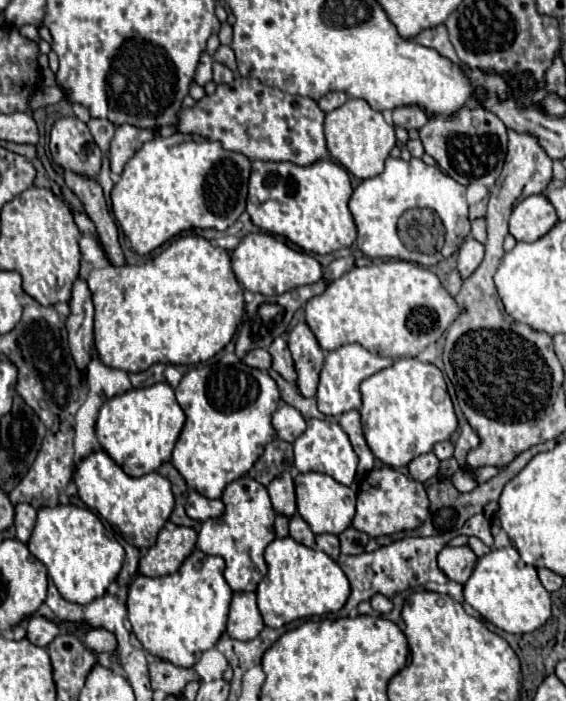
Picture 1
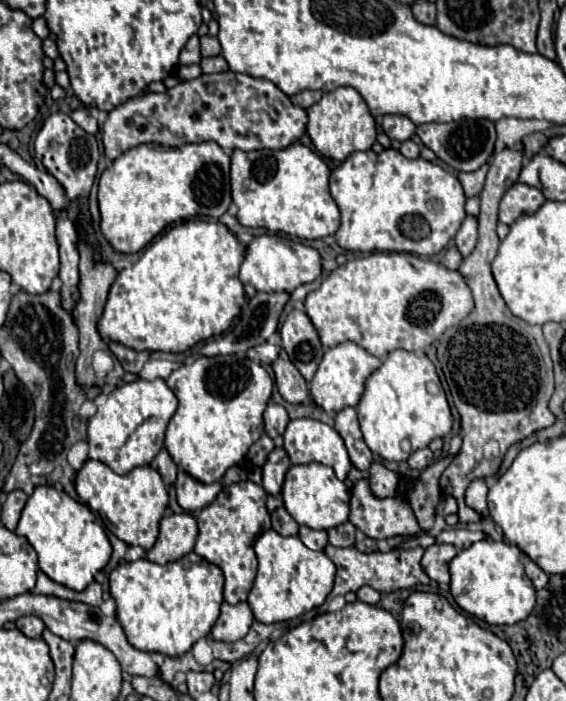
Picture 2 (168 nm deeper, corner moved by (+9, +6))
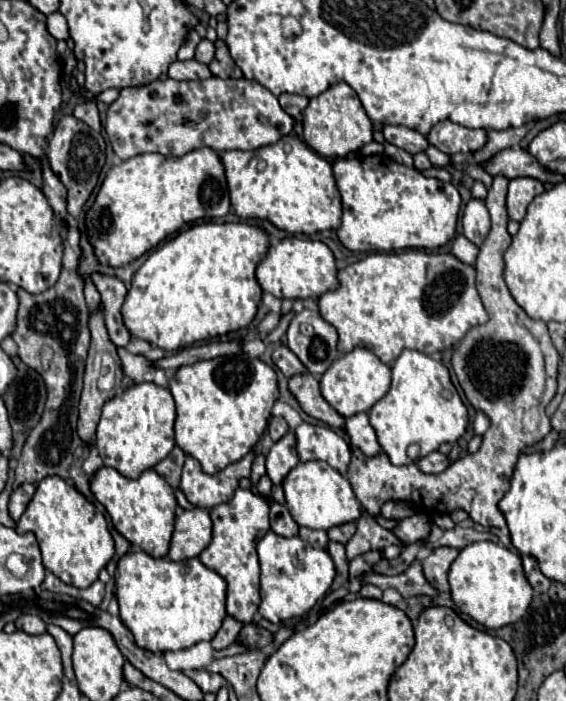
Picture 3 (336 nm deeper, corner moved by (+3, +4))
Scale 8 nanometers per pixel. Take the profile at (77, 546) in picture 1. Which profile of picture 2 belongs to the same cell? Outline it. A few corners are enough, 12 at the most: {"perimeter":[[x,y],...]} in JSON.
{"perimeter":[[35,488],[15,530],[57,584],[85,590],[111,558],[93,512]]}

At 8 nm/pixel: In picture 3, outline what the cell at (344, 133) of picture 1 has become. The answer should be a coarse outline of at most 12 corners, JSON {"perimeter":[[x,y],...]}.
{"perimeter":[[345,82],[311,98],[303,138],[325,158],[373,140],[373,124]]}

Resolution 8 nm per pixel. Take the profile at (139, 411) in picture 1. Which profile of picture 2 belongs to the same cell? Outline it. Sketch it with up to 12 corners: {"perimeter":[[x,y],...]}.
{"perimeter":[[165,380],[93,402],[89,458],[117,474],[147,466],[177,410]]}

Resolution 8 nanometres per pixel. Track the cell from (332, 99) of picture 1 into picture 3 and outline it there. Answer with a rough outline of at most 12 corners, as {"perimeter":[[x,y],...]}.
{"perimeter":[[279,94],[281,108],[301,122],[307,98],[297,94]]}

